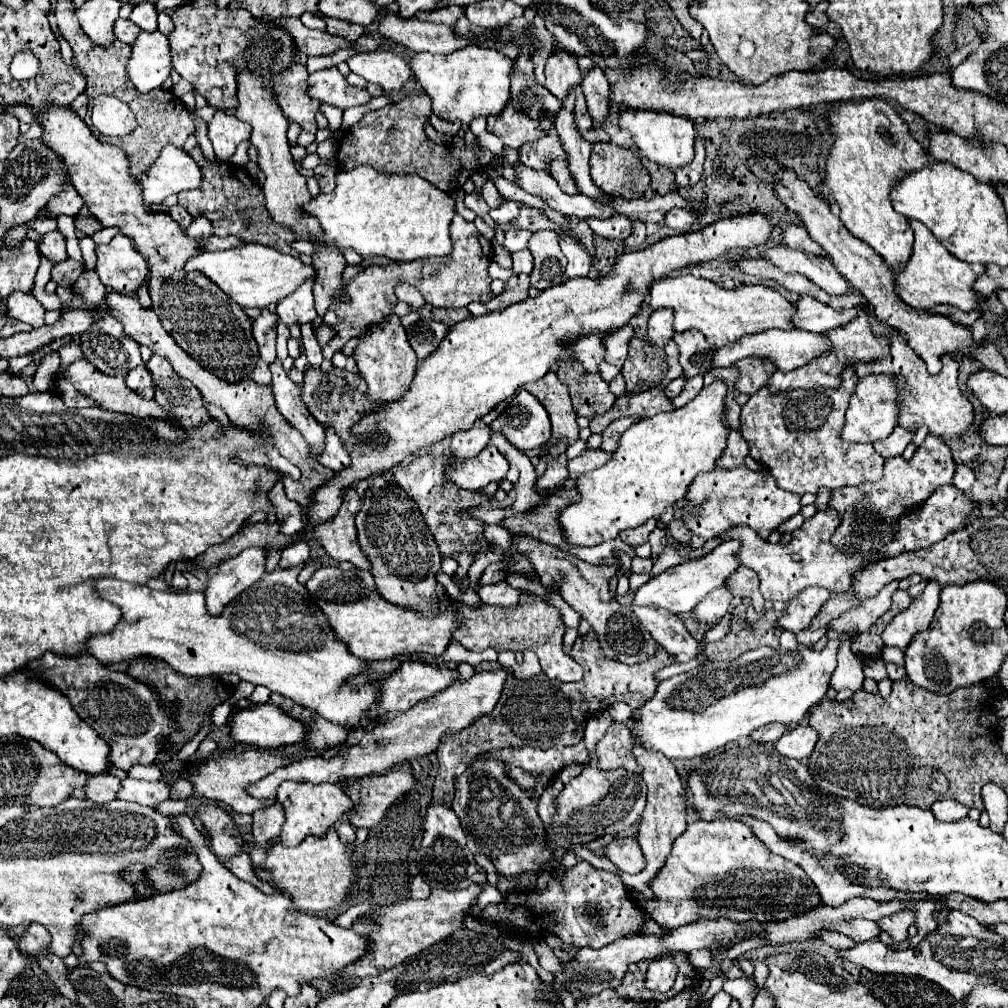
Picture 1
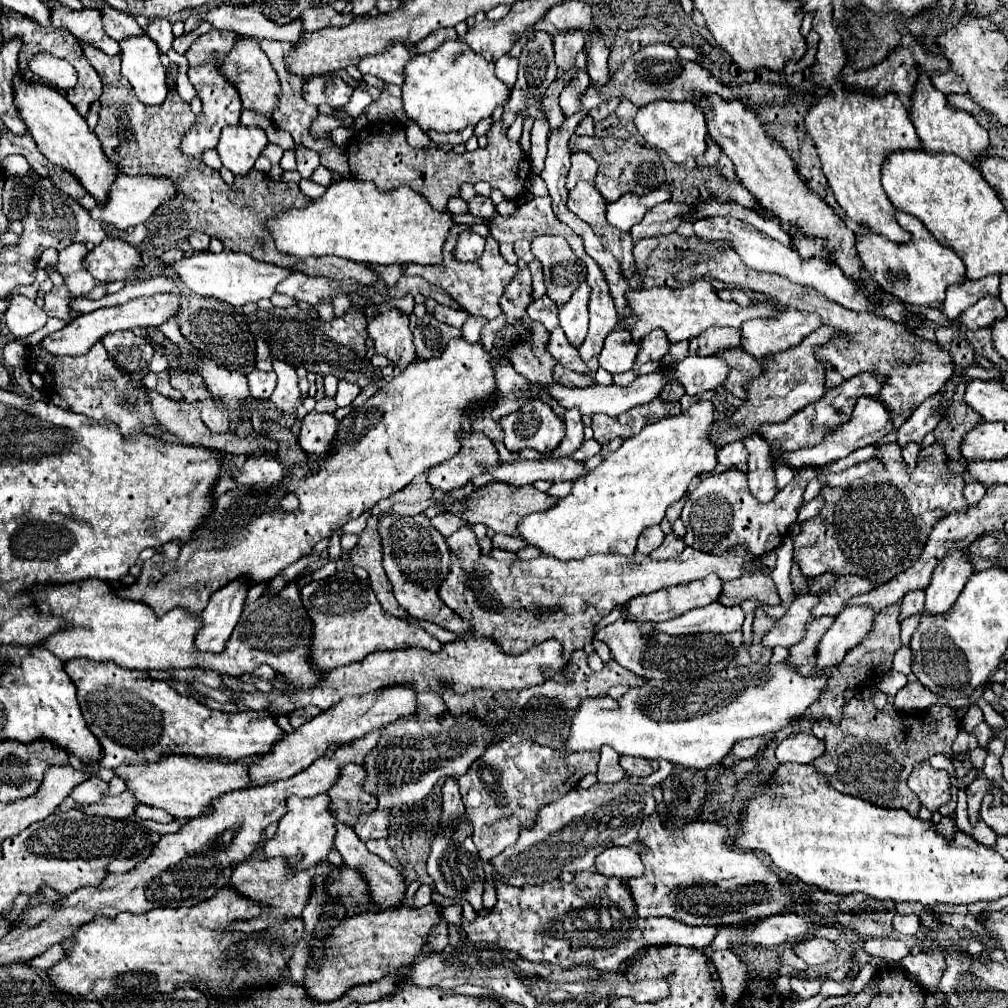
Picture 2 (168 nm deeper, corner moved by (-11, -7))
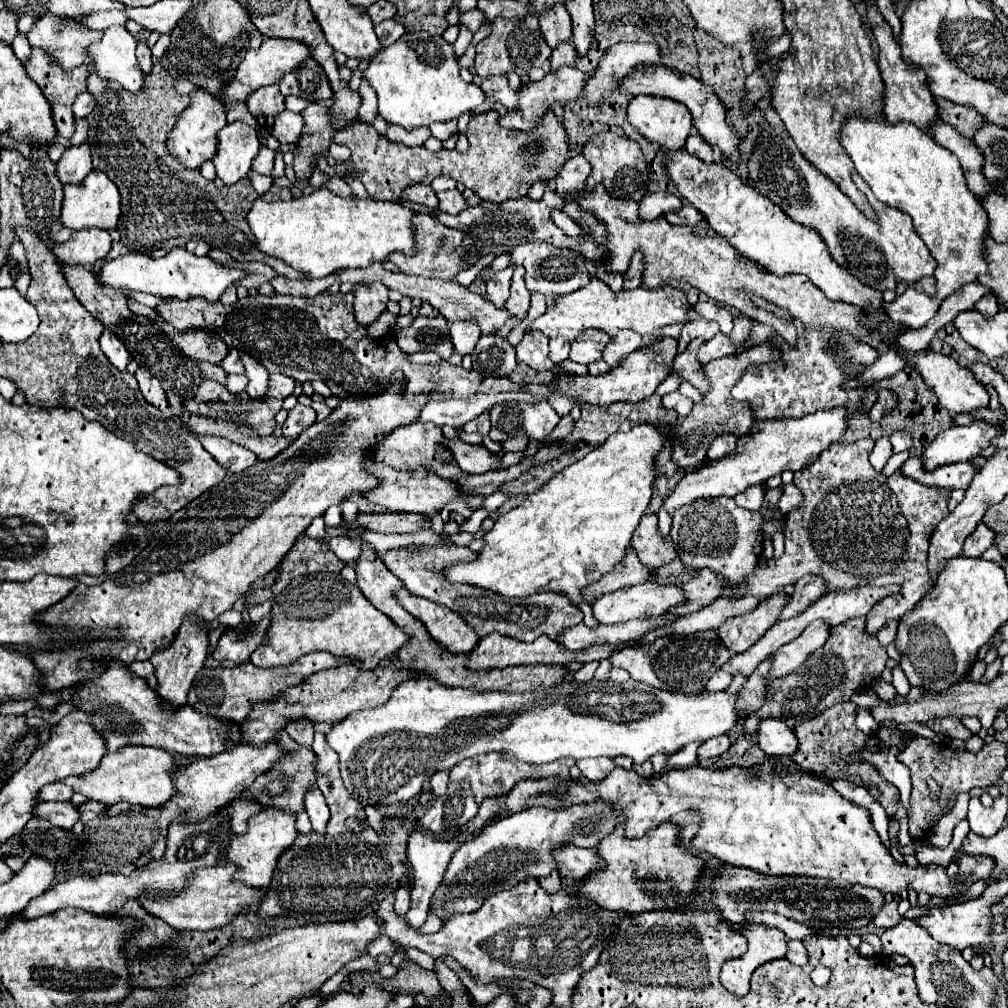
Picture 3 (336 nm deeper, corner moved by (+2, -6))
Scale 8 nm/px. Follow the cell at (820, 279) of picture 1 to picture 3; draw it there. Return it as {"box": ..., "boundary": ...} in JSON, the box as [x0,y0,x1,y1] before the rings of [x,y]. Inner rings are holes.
{"box":[840,116,988,328],"boundary":[[[850,116],[840,130],[840,144],[852,158],[858,174],[872,188],[874,196],[912,216],[918,236],[938,262],[938,274],[934,272],[934,296],[906,288],[906,292],[892,304],[884,304],[894,322],[922,328],[938,312],[942,300],[954,294],[958,286],[974,282],[980,274],[988,272],[986,262],[982,260],[988,228],[986,210],[966,188],[966,178],[960,170],[958,158],[954,158],[950,150],[938,146],[930,134],[918,130],[914,124],[890,124],[886,120],[876,122],[862,116]]]}

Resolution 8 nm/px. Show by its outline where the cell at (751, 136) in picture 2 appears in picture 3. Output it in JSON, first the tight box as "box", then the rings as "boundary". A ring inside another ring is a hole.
{"box":[618,64,740,162],"boundary":[[[648,64],[648,66],[636,66],[630,72],[630,76],[622,78],[618,84],[620,84],[618,90],[622,94],[630,94],[630,96],[652,94],[652,96],[662,96],[662,98],[670,98],[670,100],[686,104],[690,114],[692,114],[692,124],[698,128],[700,136],[710,146],[718,146],[718,150],[724,152],[726,156],[730,154],[732,162],[738,162],[738,144],[740,144],[738,134],[726,124],[726,108],[716,98],[716,94],[710,90],[710,86],[706,86],[704,82],[696,80],[690,74],[682,74],[682,72],[676,72],[676,70],[664,68],[662,64]]]}

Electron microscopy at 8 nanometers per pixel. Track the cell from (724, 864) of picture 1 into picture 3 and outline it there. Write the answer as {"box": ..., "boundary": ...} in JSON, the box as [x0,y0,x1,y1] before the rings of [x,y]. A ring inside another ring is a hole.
{"box":[578,822,702,914],"boundary":[[[662,822],[658,828],[648,830],[642,838],[624,838],[622,824],[608,834],[596,848],[604,860],[604,868],[592,870],[582,878],[578,896],[596,902],[600,908],[628,914],[642,914],[662,908],[686,908],[694,888],[700,880],[702,860],[692,856],[684,846],[676,846],[680,828],[672,822]]]}

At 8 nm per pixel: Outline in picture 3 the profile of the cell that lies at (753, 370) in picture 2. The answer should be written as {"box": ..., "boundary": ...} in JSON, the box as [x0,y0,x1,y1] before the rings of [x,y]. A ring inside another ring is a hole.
{"box":[674,338,708,394],"boundary":[[[696,338],[688,344],[688,348],[682,354],[676,354],[674,358],[674,370],[676,374],[682,374],[682,380],[690,382],[696,390],[700,390],[702,394],[708,390],[708,380],[702,372],[702,364],[696,360],[696,352],[702,346],[702,338]]]}

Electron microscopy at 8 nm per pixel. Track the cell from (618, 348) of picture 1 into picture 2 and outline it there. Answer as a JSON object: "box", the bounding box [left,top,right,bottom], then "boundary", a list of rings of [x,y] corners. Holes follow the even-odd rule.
{"box":[599,327,639,373],"boundary":[[[617,327],[605,339],[603,351],[599,353],[599,365],[609,373],[625,373],[633,367],[639,347],[627,331]]]}

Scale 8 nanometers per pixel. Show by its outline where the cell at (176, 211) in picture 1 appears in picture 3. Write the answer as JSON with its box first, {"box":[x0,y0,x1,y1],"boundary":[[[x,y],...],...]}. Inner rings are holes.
{"box":[186,240,212,256],"boundary":[[[190,240],[186,244],[186,250],[192,252],[192,254],[196,254],[196,256],[208,256],[208,252],[212,250],[212,246],[208,246],[206,242],[200,242],[200,240]]]}

